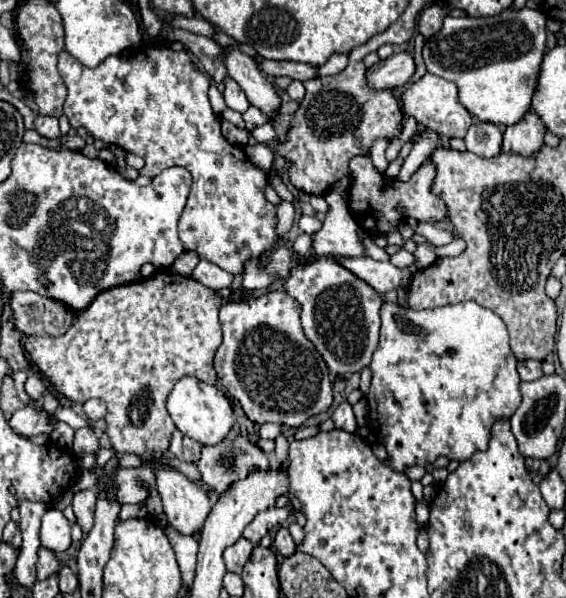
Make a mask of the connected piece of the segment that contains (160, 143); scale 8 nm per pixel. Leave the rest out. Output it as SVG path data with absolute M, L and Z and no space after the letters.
M152 46L130 56L108 56L100 66L88 68L64 50L58 58L58 72L68 88L64 114L68 116L72 128L86 128L88 134L106 144L116 144L126 152L142 156L144 168L138 170L142 176L154 178L170 166L184 166L190 170L194 184L188 204L178 220L178 236L184 244L184 250L196 252L200 258L210 260L230 274L240 274L246 260L256 258L272 248L278 220L276 206L264 196L268 176L246 158L240 146L234 148L234 144L222 136L220 120L208 100L210 78L196 66L188 52Z

